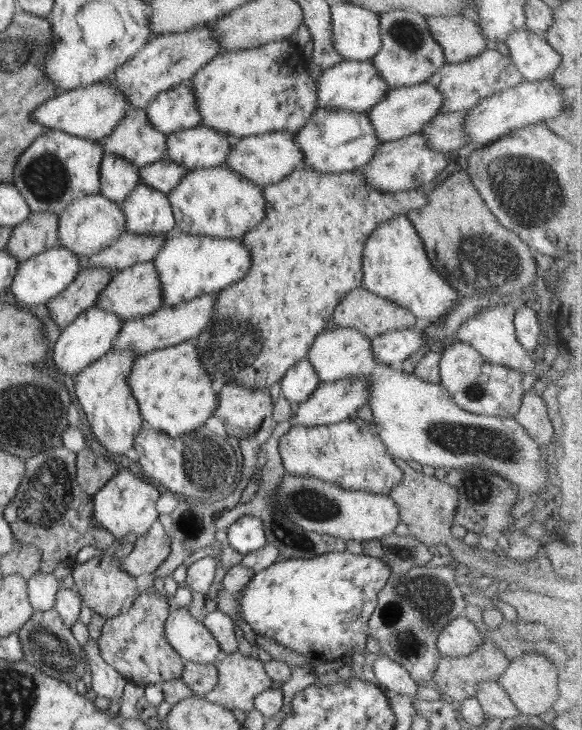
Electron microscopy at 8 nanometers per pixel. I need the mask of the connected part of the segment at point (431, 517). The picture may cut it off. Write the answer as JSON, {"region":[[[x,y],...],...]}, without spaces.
{"region":[[[394,457],[395,464],[402,470],[402,480],[392,487],[389,496],[400,508],[401,522],[406,524],[410,535],[429,546],[444,544],[449,547],[450,554],[466,565],[466,568],[475,568],[482,563],[484,552],[478,552],[478,548],[468,546],[463,540],[455,540],[450,527],[455,519],[455,510],[458,506],[458,491],[446,481],[441,482],[436,477],[426,476],[422,472],[416,472],[408,462]]]}

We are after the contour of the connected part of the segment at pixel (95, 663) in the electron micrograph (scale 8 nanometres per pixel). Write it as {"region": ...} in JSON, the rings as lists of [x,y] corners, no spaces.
{"region":[[[88,638],[88,641],[82,645],[82,650],[84,650],[84,660],[90,666],[90,680],[97,696],[104,696],[110,702],[120,702],[120,698],[124,699],[124,690],[128,682],[100,656],[100,646],[97,641]]]}

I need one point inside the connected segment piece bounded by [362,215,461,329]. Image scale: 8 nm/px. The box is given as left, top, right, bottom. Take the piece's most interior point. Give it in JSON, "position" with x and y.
{"position":[395,264]}

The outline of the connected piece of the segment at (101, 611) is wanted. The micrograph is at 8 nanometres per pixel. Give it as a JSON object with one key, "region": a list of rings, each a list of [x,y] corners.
{"region":[[[107,550],[104,554],[94,556],[87,562],[76,566],[70,575],[74,578],[74,588],[83,604],[105,618],[118,616],[138,594],[135,578],[126,570],[122,570],[121,561],[112,551]]]}

